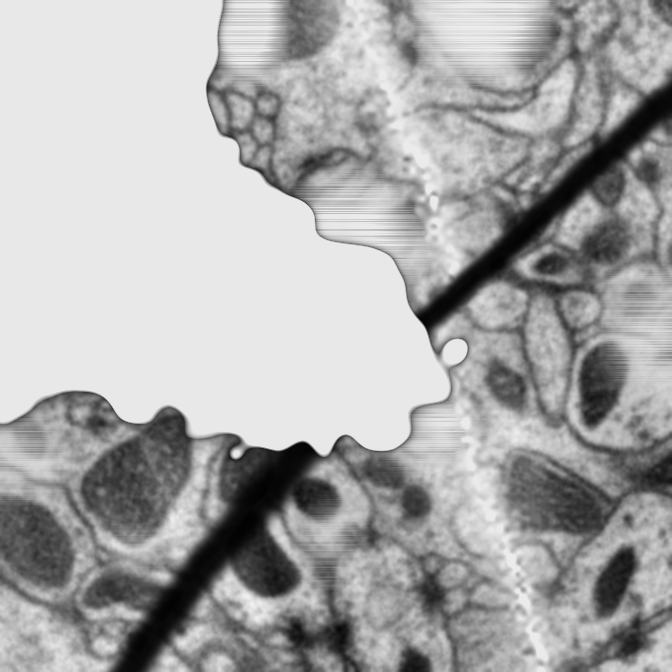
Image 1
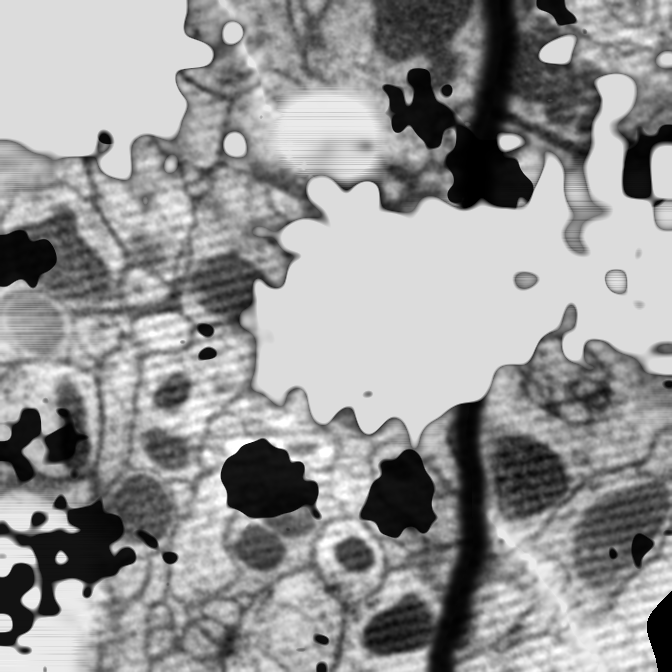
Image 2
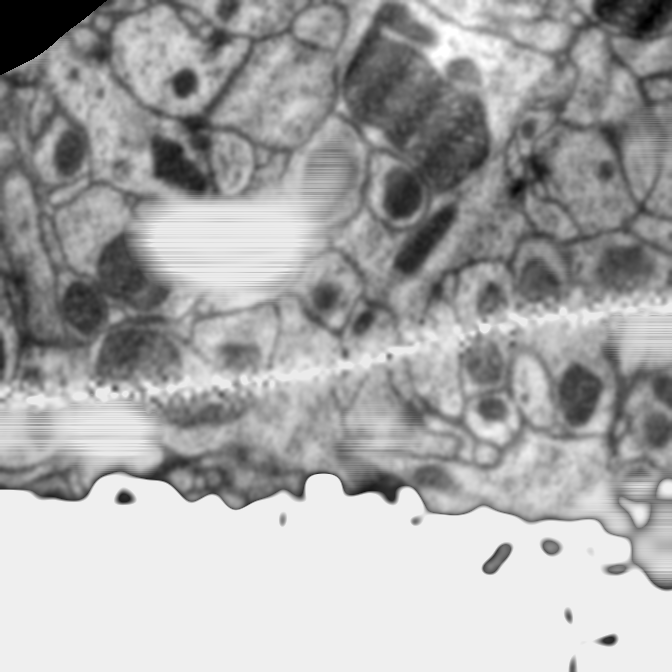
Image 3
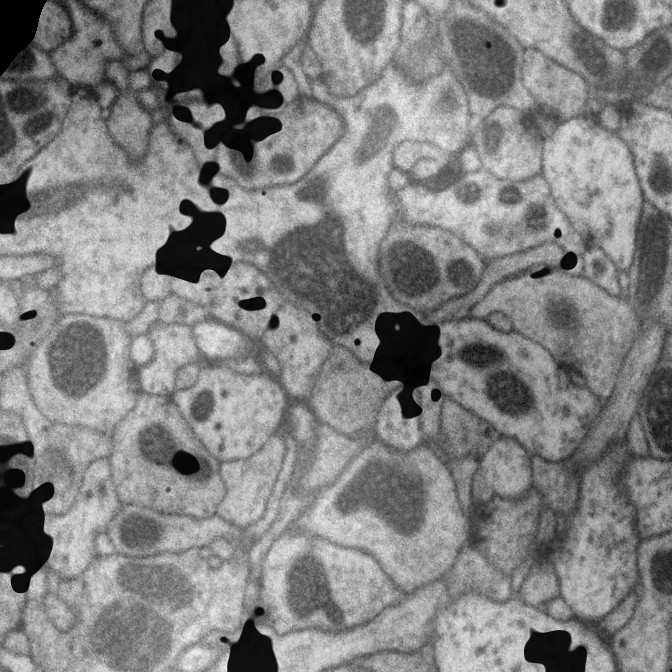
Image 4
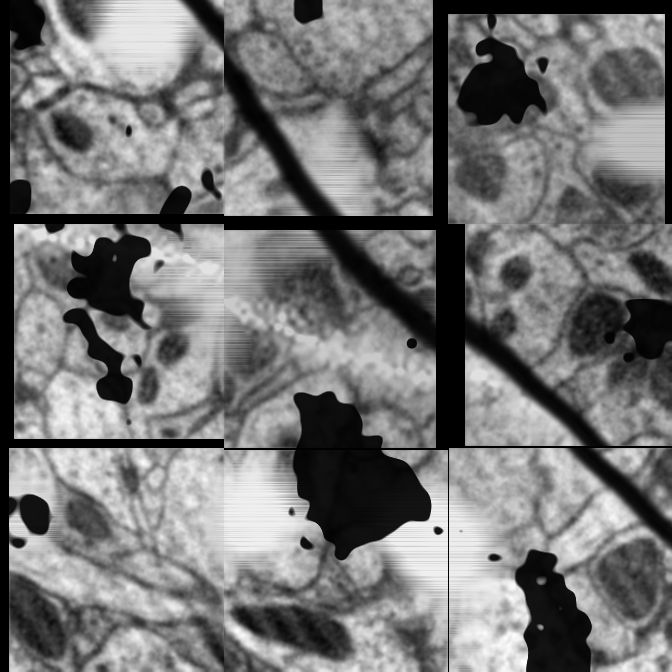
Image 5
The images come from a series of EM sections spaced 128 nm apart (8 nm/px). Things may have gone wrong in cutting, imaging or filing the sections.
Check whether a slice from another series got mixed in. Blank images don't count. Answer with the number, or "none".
none

